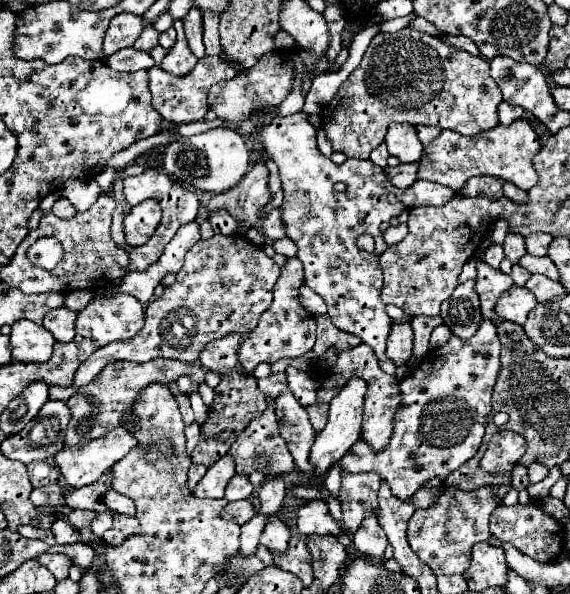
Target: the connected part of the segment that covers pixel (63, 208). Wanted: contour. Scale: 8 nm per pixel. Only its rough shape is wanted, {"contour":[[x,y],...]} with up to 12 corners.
{"contour":[[59,198],[53,206],[53,214],[67,220],[77,214],[77,210]]}

